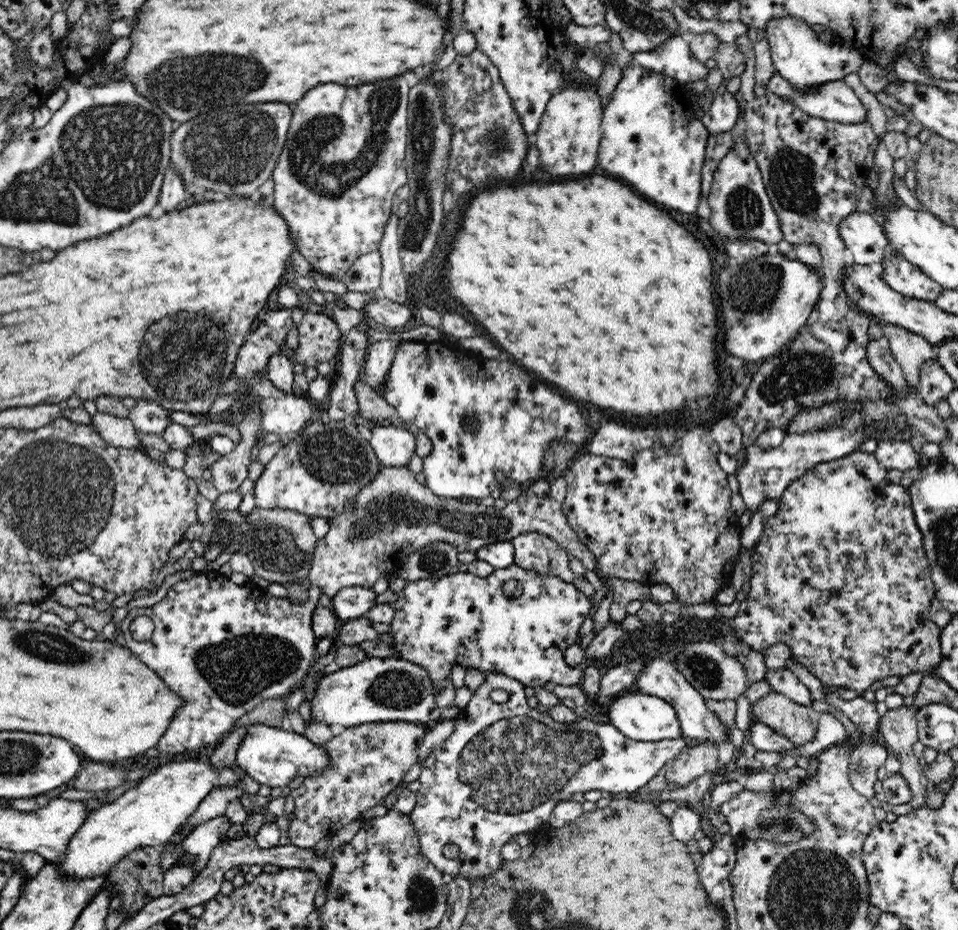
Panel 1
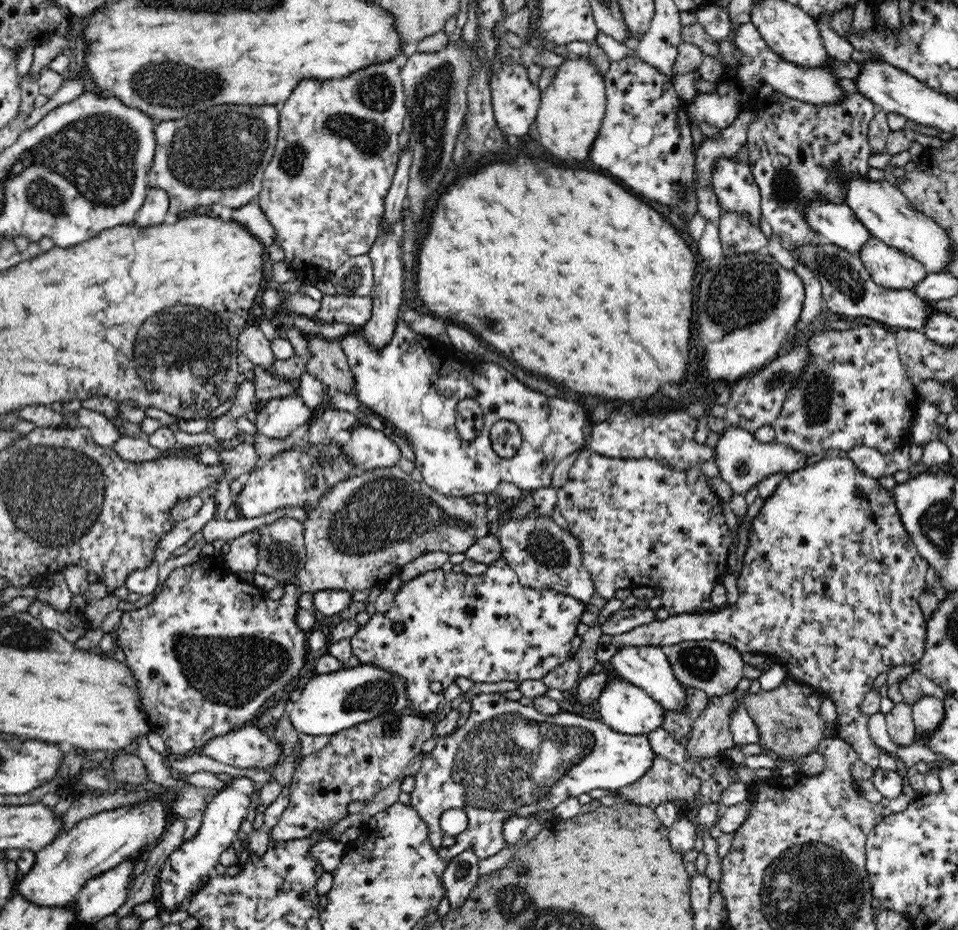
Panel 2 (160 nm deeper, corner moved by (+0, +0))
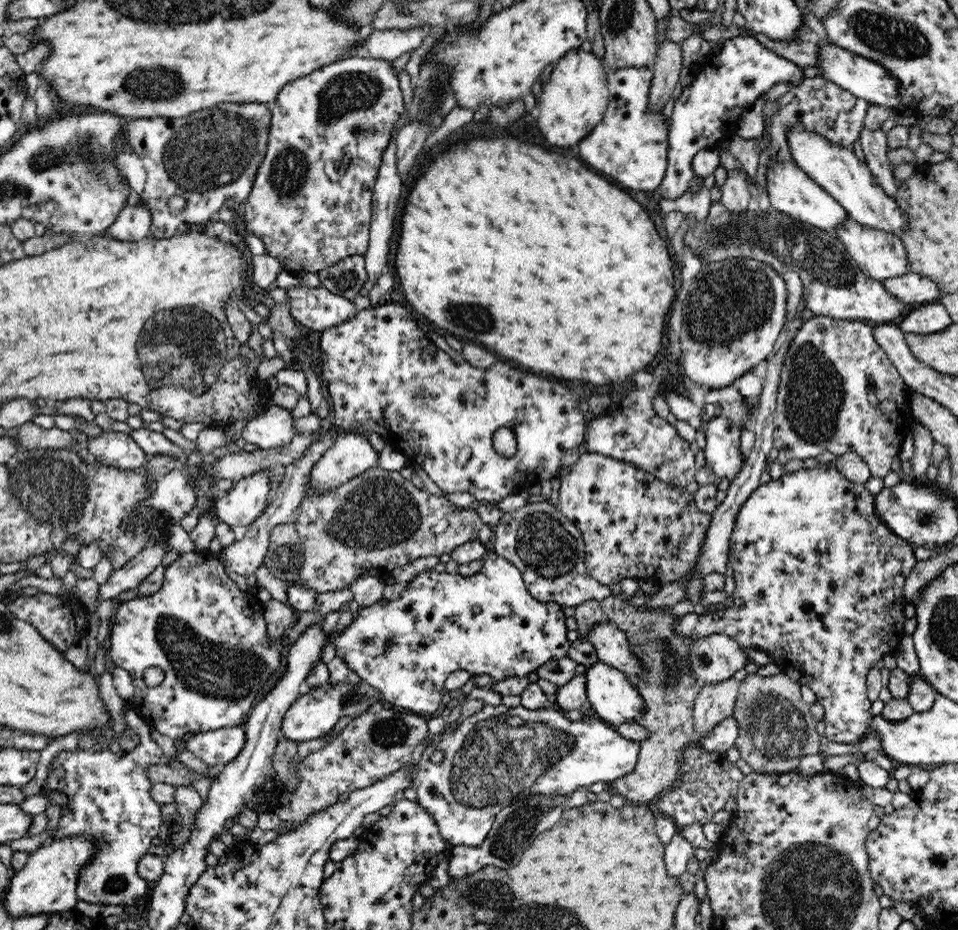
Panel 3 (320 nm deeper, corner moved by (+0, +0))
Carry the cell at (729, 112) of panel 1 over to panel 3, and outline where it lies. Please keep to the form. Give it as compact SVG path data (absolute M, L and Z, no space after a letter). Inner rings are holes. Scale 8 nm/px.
M740 35L739 37L718 43L717 49L720 49L720 51L717 53L711 51L703 62L696 65L694 70L697 77L682 87L680 96L674 102L668 134L666 134L668 135L666 172L664 172L662 182L660 182L660 192L668 200L678 198L680 194L684 194L684 190L688 190L688 187L690 187L692 178L696 177L692 172L692 165L690 165L694 154L713 149L713 147L719 146L727 137L734 134L738 128L740 114L750 109L758 97L770 90L775 84L778 84L778 82L792 82L792 84L798 85L800 84L800 80L805 78L799 65L776 55L775 52L767 50L754 37L748 37L748 35L745 37L744 35Z

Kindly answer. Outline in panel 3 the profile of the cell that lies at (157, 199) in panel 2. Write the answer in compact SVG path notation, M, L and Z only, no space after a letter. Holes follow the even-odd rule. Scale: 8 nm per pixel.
M126 205L118 212L114 222L108 228L104 228L100 235L118 241L138 242L149 236L148 230L150 211L144 205Z

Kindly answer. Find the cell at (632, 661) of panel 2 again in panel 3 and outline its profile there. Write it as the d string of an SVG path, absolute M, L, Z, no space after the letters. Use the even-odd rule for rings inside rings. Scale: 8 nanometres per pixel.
M608 620L598 621L592 624L592 628L586 632L584 637L594 645L600 662L621 670L627 676L640 674L638 657L630 653L626 633L620 631L614 623Z

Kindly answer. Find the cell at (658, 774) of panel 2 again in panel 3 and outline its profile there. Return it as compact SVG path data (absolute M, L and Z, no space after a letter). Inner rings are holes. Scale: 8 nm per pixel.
M611 594L601 601L601 607L607 620L614 623L620 631L626 633L630 653L638 657L640 674L629 676L629 680L630 684L636 687L638 695L644 700L644 710L642 710L642 716L636 718L634 723L646 727L646 731L649 732L646 739L638 742L639 754L634 771L626 777L614 781L614 788L624 799L650 805L659 798L660 793L676 786L679 780L679 760L686 748L693 744L695 730L693 726L693 706L696 695L700 692L701 684L691 669L689 656L691 644L696 638L684 638L675 632L678 617L672 615L671 608L668 606L664 606L664 608L636 607L630 603L630 600L624 601L621 594Z

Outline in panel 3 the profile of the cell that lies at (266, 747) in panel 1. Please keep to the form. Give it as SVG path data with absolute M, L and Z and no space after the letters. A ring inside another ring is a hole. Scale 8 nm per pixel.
M238 725L188 735L177 745L181 750L190 751L206 765L221 768L240 755L244 744L245 729Z

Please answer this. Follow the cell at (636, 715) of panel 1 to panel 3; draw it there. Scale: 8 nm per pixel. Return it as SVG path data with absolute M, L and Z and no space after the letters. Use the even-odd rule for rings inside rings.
M594 662L584 672L584 685L586 696L590 701L596 716L611 724L634 723L636 718L642 716L644 700L638 695L636 687L630 684L629 676L621 670L603 662Z

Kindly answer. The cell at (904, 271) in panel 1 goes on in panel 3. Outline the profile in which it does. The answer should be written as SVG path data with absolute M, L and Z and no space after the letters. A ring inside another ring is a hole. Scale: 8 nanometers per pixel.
M847 212L846 220L840 222L834 228L834 233L842 241L842 244L848 251L848 255L855 260L864 275L882 282L888 280L888 278L903 276L909 273L909 260L906 249L904 249L902 241L896 235L860 224Z

